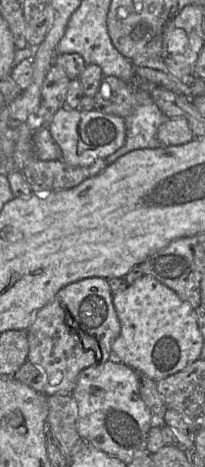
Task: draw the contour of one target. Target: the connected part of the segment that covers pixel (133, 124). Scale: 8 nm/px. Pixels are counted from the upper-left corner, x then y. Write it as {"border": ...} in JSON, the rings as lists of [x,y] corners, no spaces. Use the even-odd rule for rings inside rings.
{"border":[[[141,92],[140,95],[145,101],[138,104],[130,116],[124,118],[125,142],[122,147],[105,159],[108,165],[134,150],[162,147],[157,139],[157,130],[161,124],[170,118],[161,112],[147,93]]]}

